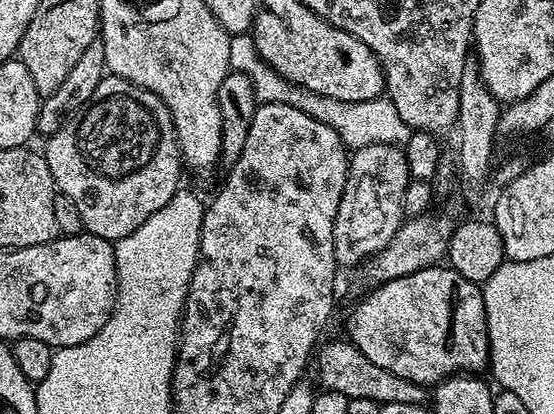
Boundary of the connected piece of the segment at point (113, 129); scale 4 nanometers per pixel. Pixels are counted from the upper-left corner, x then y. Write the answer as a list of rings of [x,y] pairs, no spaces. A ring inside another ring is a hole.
[[[114,75],[105,76],[82,112],[74,119],[68,120],[55,133],[50,134],[46,141],[45,156],[49,163],[49,171],[55,180],[56,190],[65,194],[69,199],[73,199],[73,203],[77,206],[77,211],[81,214],[81,223],[84,230],[106,241],[114,243],[121,240],[125,235],[137,231],[137,227],[141,227],[141,223],[145,223],[145,219],[149,219],[149,215],[161,211],[161,207],[165,207],[165,203],[169,203],[169,199],[173,199],[175,192],[181,188],[181,181],[179,181],[179,169],[181,170],[179,137],[175,133],[175,124],[171,118],[171,112],[167,110],[161,98],[153,95],[147,89],[141,88],[140,85],[133,84],[132,81],[126,81]]]

